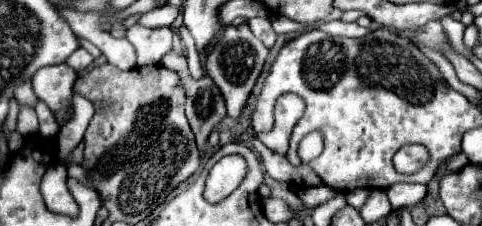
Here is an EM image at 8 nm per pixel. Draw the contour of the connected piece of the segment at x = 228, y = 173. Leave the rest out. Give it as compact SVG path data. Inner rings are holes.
M224 156L208 174L204 198L212 204L224 200L232 190L236 190L246 178L248 166L242 156Z

